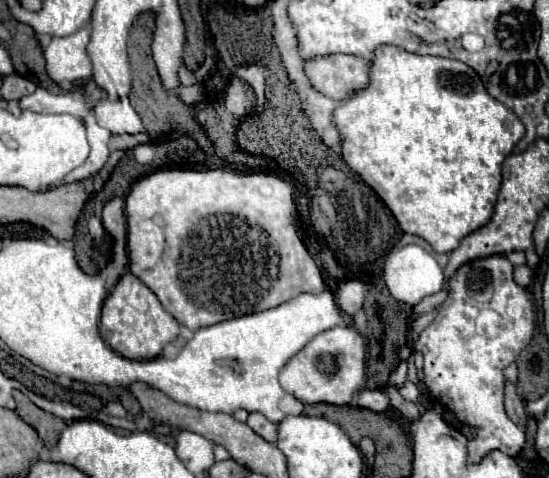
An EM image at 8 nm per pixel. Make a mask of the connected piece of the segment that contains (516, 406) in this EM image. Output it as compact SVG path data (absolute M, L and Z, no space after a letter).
M506 384L506 394L504 394L504 408L508 418L518 424L520 428L526 426L526 410L524 410L524 402L520 400L520 396L516 394L516 386L514 384Z

